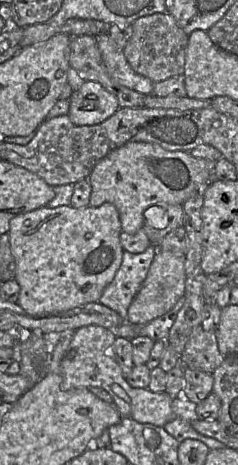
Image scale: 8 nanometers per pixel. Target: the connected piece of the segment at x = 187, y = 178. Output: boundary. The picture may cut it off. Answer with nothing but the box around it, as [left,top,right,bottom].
[89,142,216,234]

